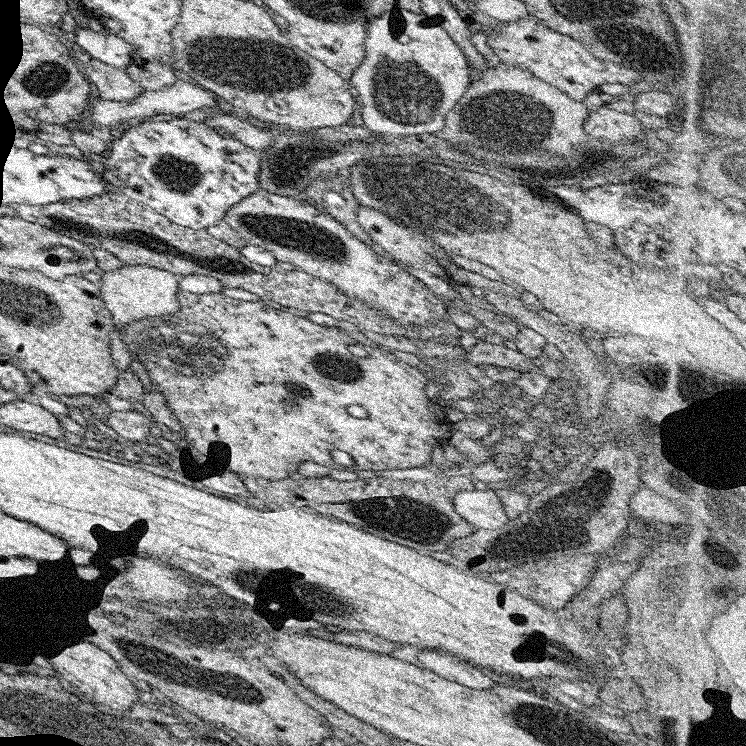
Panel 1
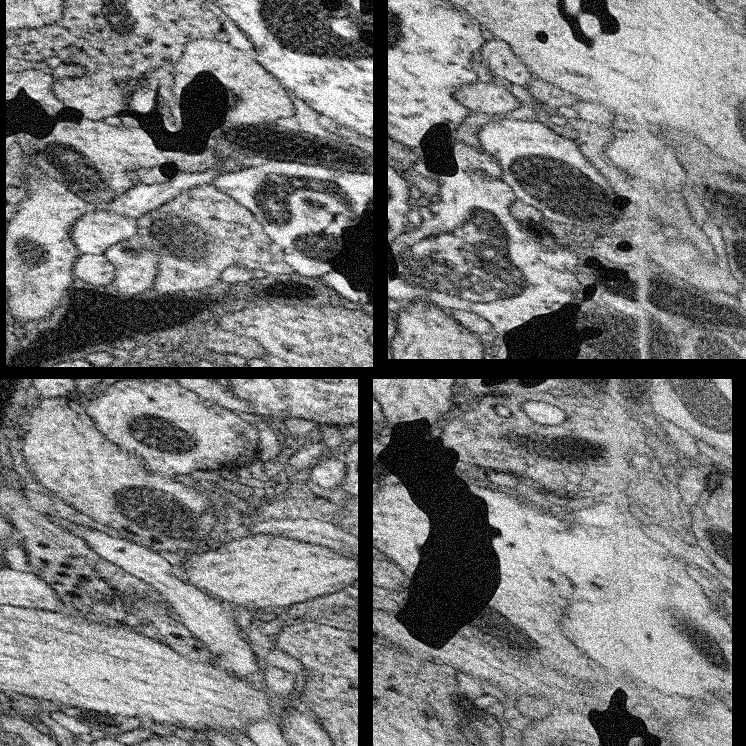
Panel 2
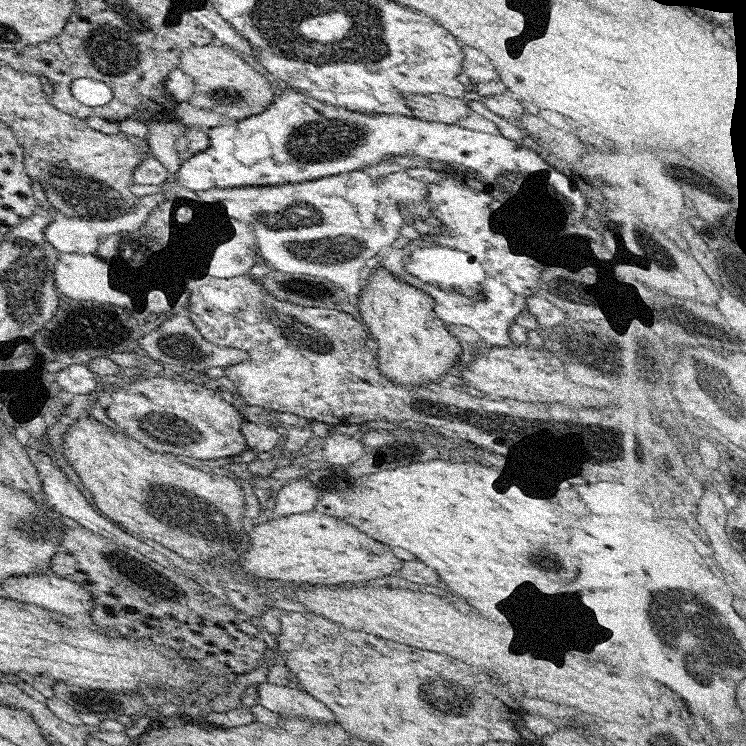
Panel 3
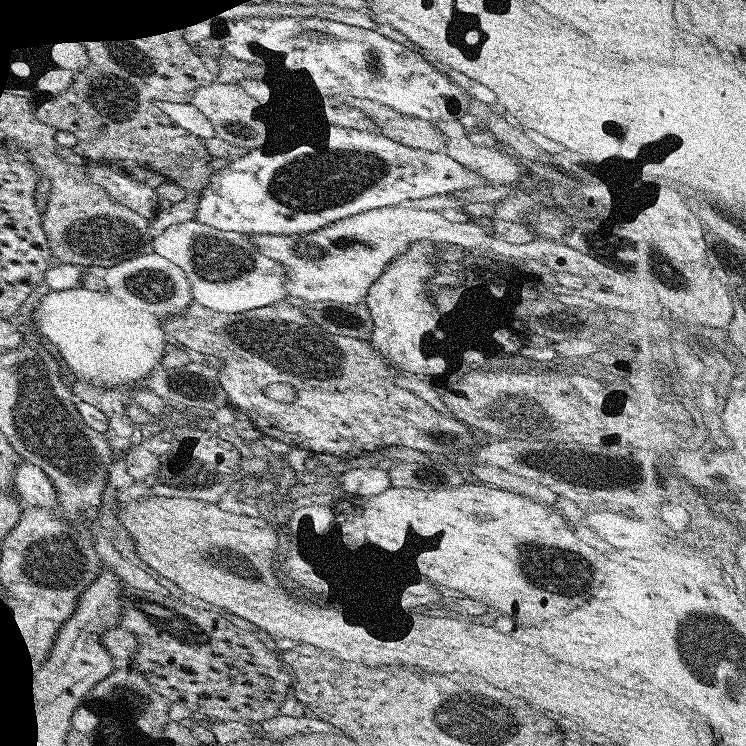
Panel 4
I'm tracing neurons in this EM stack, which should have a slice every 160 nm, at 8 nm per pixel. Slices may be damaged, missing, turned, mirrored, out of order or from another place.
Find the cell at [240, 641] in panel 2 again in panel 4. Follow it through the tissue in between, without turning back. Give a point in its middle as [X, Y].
[34, 488]

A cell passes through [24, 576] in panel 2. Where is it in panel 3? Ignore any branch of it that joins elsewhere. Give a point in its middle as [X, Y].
[65, 597]

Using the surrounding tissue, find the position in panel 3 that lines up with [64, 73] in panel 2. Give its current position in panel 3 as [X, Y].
[59, 80]

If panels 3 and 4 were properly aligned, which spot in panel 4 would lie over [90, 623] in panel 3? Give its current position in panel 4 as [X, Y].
[115, 666]

